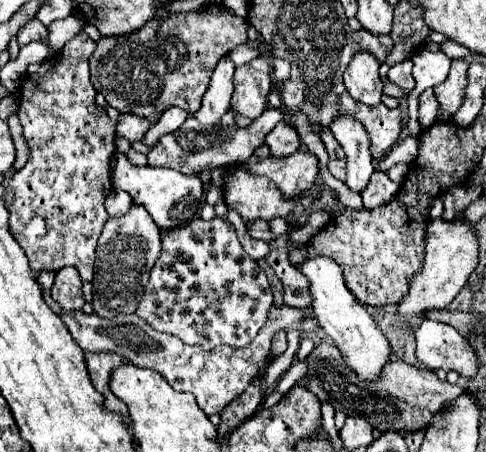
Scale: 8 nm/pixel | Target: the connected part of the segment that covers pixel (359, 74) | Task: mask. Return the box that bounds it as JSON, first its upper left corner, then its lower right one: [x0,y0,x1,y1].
[345,52,381,106]

